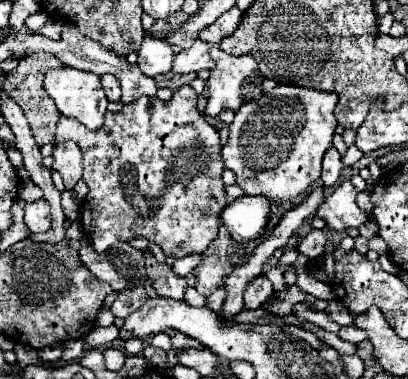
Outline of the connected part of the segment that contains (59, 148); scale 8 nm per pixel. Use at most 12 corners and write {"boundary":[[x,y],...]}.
{"boundary":[[75,142],[53,146],[53,170],[71,190],[83,176]]}

